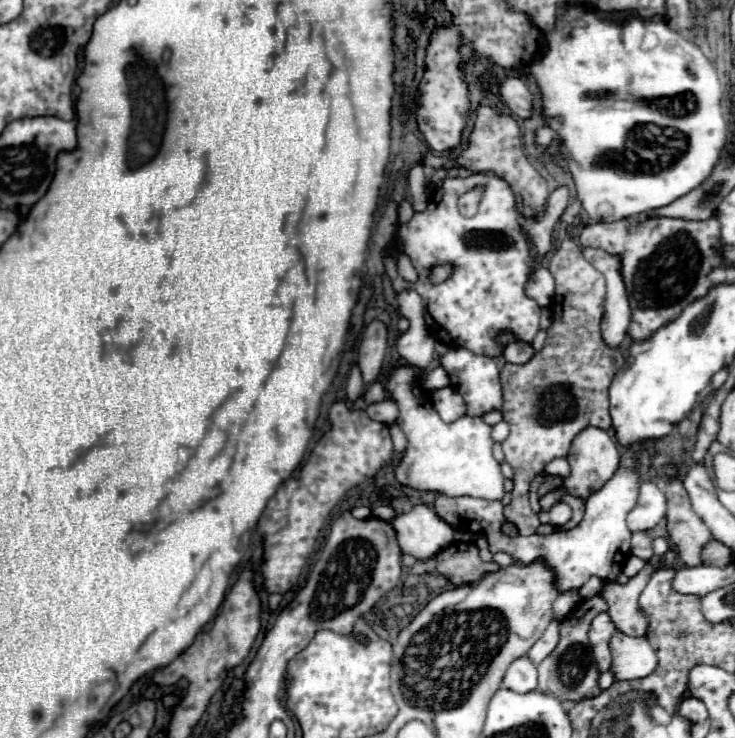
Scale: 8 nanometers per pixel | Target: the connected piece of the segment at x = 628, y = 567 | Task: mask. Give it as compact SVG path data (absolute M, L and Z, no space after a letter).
M630 555L630 557L626 559L626 565L624 565L622 573L628 575L628 577L634 577L634 575L644 567L644 565L646 565L644 559L640 559L640 557L636 557L636 555Z

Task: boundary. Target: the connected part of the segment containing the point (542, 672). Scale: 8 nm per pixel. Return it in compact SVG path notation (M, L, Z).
M596 595L590 599L584 599L572 613L572 619L564 619L560 625L560 643L554 649L554 653L550 653L550 657L546 657L540 665L538 665L538 689L544 693L550 693L554 697L558 697L560 701L572 699L572 701L580 701L580 699L588 699L588 697L596 697L602 689L598 685L600 679L600 669L598 663L594 659L592 647L588 643L588 629L592 619L602 613L608 611L606 601Z

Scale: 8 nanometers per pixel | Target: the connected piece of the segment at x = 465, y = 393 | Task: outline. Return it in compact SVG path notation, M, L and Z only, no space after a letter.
M454 347L454 349L448 349L448 353L440 357L440 363L448 371L450 385L458 389L458 393L464 397L470 417L476 417L476 415L482 415L494 409L496 411L502 409L502 387L500 387L498 367L492 357L476 355L476 353L470 353L468 349Z

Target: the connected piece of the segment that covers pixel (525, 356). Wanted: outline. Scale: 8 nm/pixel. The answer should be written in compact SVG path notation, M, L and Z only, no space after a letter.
M516 341L505 347L503 356L509 363L522 364L532 358L532 347L524 345L521 341Z

